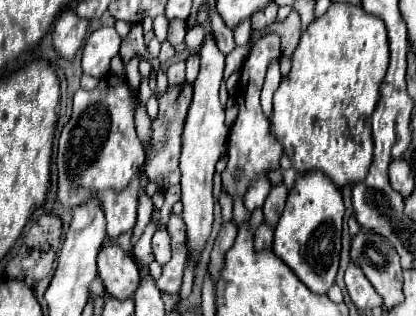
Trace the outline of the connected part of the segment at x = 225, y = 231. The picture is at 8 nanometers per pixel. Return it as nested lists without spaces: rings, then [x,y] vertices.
[[[227,223],[221,227],[219,235],[217,235],[217,241],[213,245],[213,251],[211,251],[211,265],[209,265],[209,273],[211,273],[211,281],[217,283],[219,277],[221,277],[221,269],[223,269],[223,257],[227,253],[227,249],[233,245],[237,237],[237,225],[233,223]]]

